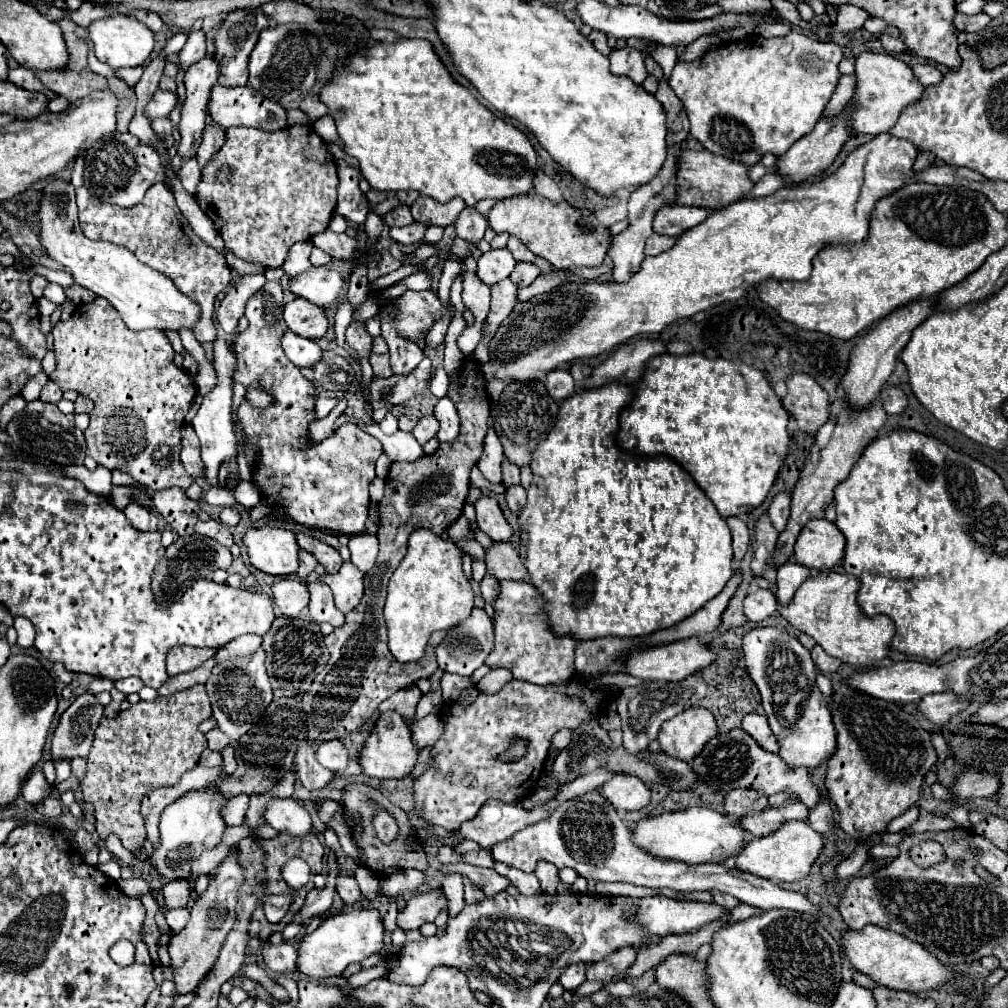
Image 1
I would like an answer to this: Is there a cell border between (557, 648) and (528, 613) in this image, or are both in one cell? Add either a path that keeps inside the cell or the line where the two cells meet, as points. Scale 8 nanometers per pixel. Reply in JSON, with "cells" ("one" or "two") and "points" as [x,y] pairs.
{"cells":"one","points":[[538,631]]}

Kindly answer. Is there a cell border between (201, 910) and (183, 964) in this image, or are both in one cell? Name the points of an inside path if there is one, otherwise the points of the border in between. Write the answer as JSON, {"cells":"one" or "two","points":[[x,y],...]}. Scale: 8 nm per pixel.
{"cells":"one","points":[[189,964]]}

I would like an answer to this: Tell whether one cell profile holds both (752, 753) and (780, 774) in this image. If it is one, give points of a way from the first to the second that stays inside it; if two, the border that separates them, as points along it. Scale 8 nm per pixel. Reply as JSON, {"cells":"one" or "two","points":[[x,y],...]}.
{"cells":"one","points":[[776,761]]}

